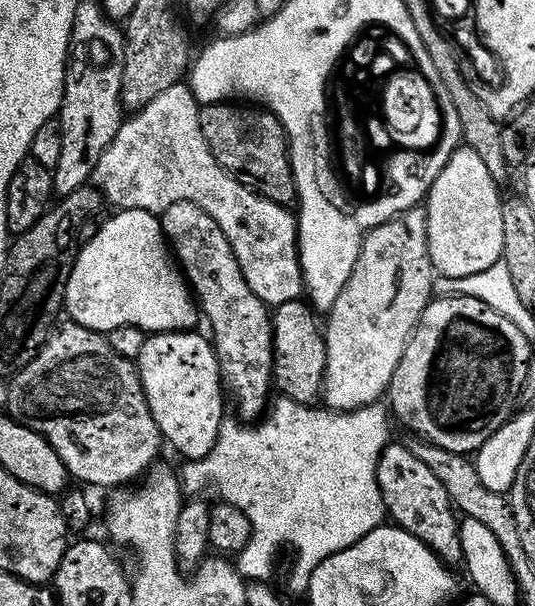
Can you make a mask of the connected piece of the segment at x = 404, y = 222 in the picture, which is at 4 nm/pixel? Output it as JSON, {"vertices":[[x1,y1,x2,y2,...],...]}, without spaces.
{"vertices":[[415,207,404,211,398,217,388,219,384,223,380,223,380,227,371,229,366,234,366,238,362,241,360,247,360,255,356,259,354,269,350,273,348,283,340,291,340,295,336,295,336,299,332,303,332,307,328,310,327,321,324,321,324,336,326,338,326,366,324,367,324,375,322,376,322,392,320,401,325,408,335,411,345,411,347,409,359,409,365,405,375,404,379,400,378,397,387,392,390,387,390,380,396,371,396,367,400,363,400,359,406,350,406,344,410,341,410,336,414,334,414,329,418,325,420,315,424,311,426,304,431,301,432,294,435,292,434,279,436,280,436,272,433,263,429,259,428,251,428,223,426,222,426,210,422,207]]}

